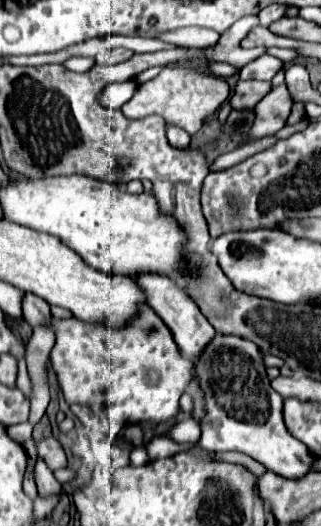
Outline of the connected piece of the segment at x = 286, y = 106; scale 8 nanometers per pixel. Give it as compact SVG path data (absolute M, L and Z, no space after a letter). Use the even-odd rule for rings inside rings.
M286 84L272 88L258 104L256 104L256 120L250 130L254 140L264 136L274 136L280 128L286 126L292 108L292 96Z

